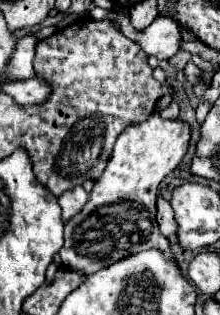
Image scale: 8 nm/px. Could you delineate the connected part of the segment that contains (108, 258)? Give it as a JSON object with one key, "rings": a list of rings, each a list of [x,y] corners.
{"rings":[[[157,111],[151,113],[143,123],[125,127],[125,131],[117,137],[115,149],[111,153],[111,159],[103,175],[95,181],[87,205],[69,223],[65,223],[65,245],[61,247],[59,255],[63,265],[67,265],[67,269],[91,275],[127,255],[135,255],[151,247],[161,249],[165,257],[173,257],[169,249],[169,241],[161,235],[159,225],[155,221],[155,201],[157,201],[159,183],[181,163],[181,159],[189,149],[189,141],[191,141],[189,123],[179,119],[163,119]]]}

